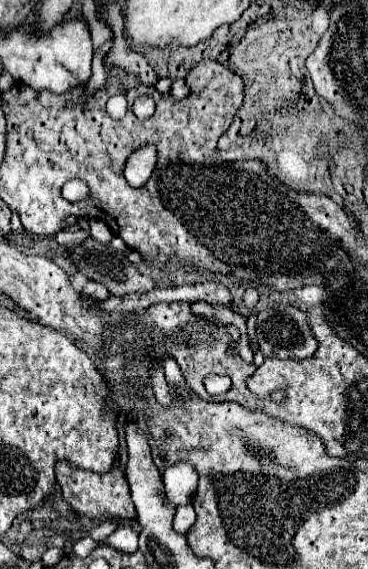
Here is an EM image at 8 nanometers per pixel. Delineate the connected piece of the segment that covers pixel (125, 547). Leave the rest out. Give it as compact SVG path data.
M121 525L115 533L111 533L111 537L105 539L105 545L111 545L113 549L125 551L125 553L133 553L137 551L137 533L129 527L129 525Z

